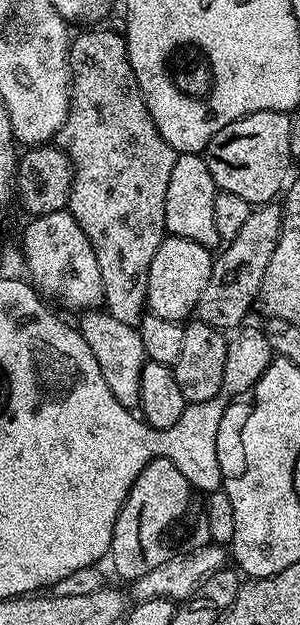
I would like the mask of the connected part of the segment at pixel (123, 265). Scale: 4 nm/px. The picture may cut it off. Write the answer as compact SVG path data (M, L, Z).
M90 27L73 38L70 43L70 75L72 96L70 113L60 127L56 144L65 149L74 169L70 188L68 211L80 223L80 231L88 235L92 251L96 251L96 263L102 272L102 300L105 312L111 313L120 323L137 327L142 314L147 312L148 267L152 267L152 255L167 236L164 219L164 199L168 195L168 179L172 176L174 148L156 131L152 115L144 103L144 95L136 83L132 63L128 59L126 38L121 32L106 27Z

